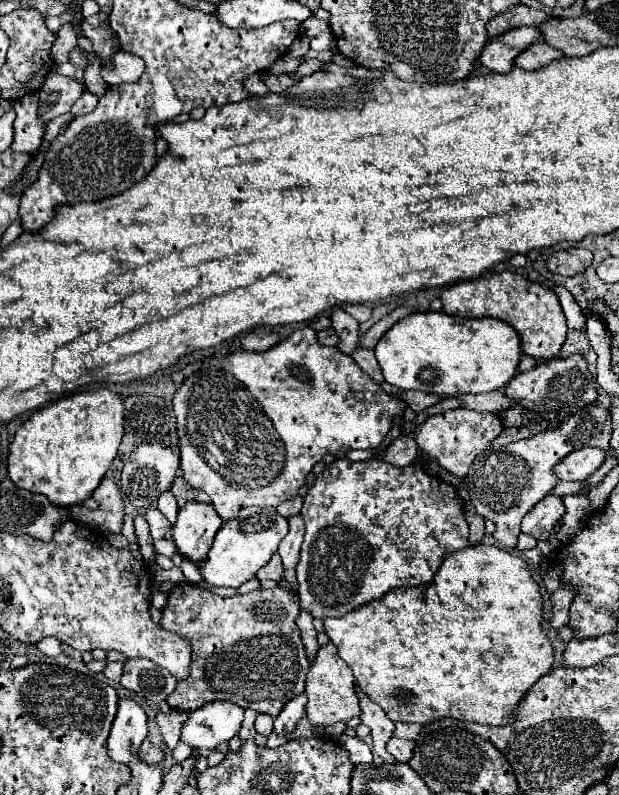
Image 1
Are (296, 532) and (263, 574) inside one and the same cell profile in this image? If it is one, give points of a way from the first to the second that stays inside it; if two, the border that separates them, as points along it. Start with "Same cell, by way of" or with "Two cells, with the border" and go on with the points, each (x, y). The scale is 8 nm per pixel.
Two cells, with the border (261, 581), (277, 580), (281, 579), (281, 577), (283, 576), (281, 556), (277, 553)

